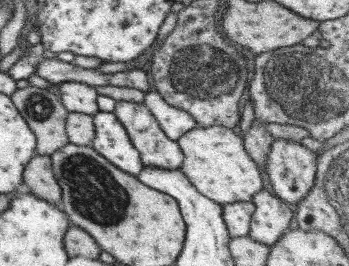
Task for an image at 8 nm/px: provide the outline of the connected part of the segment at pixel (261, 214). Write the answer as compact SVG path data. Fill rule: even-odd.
M261 189L250 201L255 208L249 219L249 233L247 233L251 240L269 246L294 224L294 207L267 191Z

